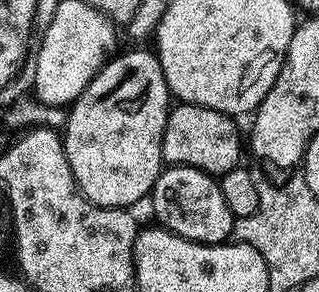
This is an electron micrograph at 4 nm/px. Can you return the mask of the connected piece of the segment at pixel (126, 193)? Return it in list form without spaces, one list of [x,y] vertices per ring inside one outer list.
[[[153,50],[126,51],[123,55],[121,53],[115,54],[110,62],[106,63],[100,69],[98,76],[88,85],[88,89],[84,89],[84,93],[80,93],[80,97],[76,102],[69,104],[66,126],[62,135],[62,144],[68,157],[68,165],[72,169],[72,177],[76,181],[76,185],[79,191],[82,192],[84,198],[92,201],[97,207],[121,207],[123,209],[130,209],[133,208],[133,203],[140,202],[145,195],[147,198],[153,192],[156,181],[160,177],[160,173],[164,170],[164,164],[162,162],[162,138],[164,137],[166,118],[170,115],[171,106],[172,96],[166,84],[164,69],[160,65],[158,56]]]

